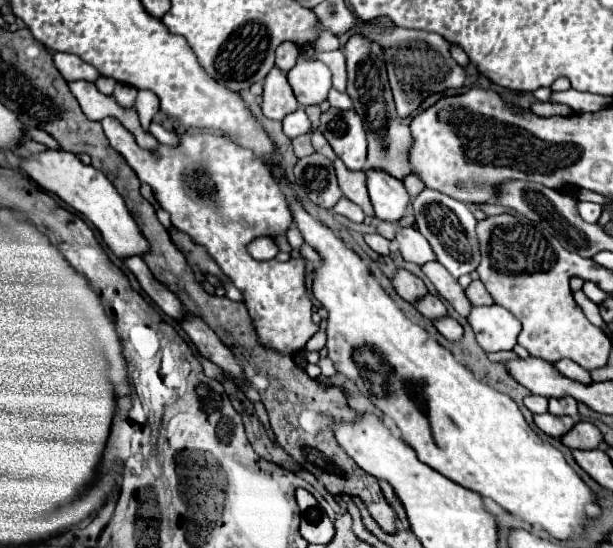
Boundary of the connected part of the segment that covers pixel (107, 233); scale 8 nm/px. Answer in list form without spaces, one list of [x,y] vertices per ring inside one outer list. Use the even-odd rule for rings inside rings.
[[[45,151],[39,157],[31,157],[23,161],[23,169],[27,171],[27,175],[37,181],[45,191],[59,195],[67,205],[71,205],[77,213],[81,213],[83,217],[87,217],[103,235],[105,245],[119,257],[133,257],[139,255],[143,257],[145,253],[149,253],[151,245],[149,241],[143,237],[141,229],[137,227],[137,223],[133,221],[129,209],[125,207],[125,201],[121,199],[121,195],[117,193],[117,189],[113,187],[113,183],[97,169],[93,169],[91,165],[83,165],[77,155],[67,153],[67,151]]]

